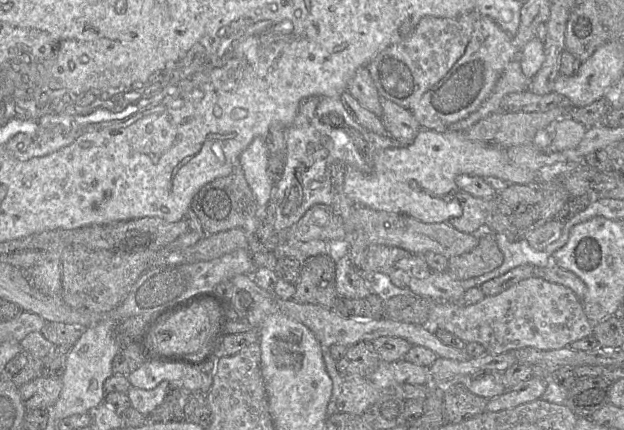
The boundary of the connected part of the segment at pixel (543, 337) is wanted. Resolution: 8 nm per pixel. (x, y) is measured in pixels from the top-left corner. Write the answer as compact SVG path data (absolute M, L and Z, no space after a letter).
M538 276L524 279L497 295L485 296L471 305L434 301L429 310L428 325L444 329L466 343L478 342L490 354L524 347L561 349L592 335L594 328L584 312L581 299L570 288Z

